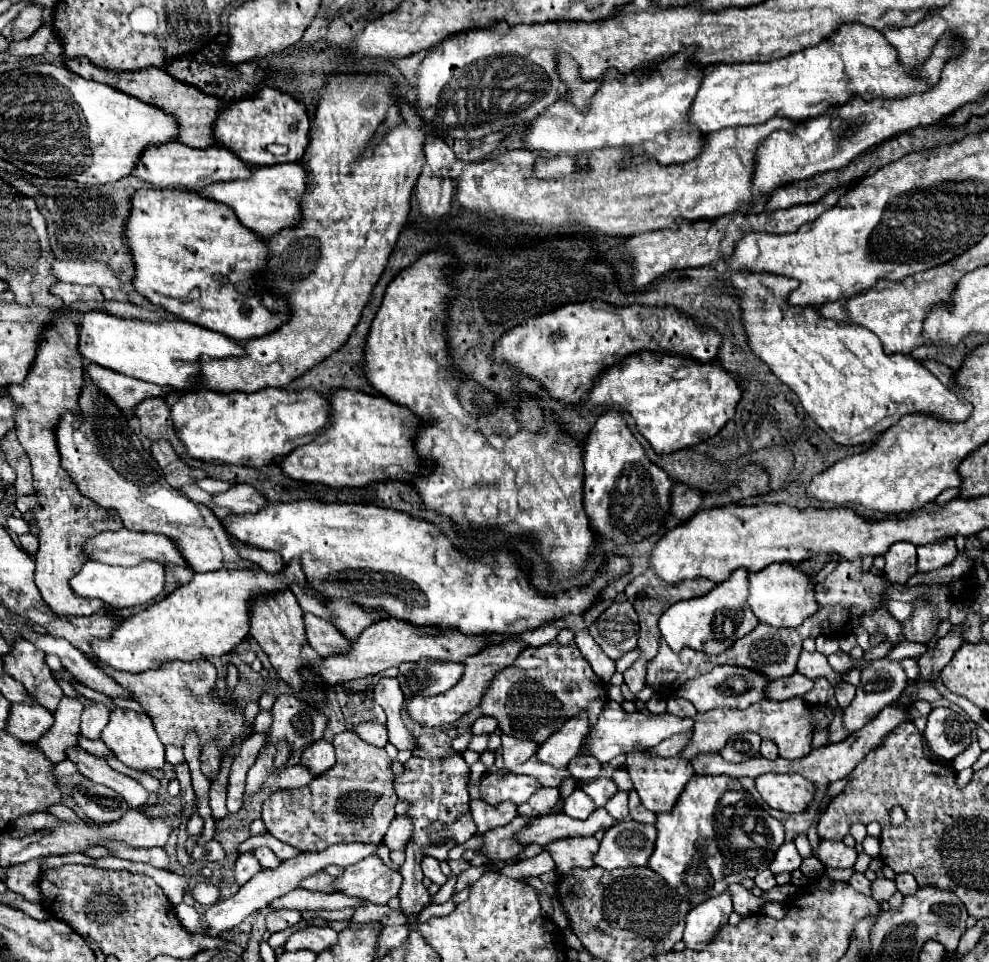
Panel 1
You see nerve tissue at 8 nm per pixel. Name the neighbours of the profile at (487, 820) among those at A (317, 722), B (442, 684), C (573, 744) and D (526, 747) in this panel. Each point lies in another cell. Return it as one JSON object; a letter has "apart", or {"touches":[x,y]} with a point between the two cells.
{"A":"apart","B":"apart","C":"apart","D":"apart"}

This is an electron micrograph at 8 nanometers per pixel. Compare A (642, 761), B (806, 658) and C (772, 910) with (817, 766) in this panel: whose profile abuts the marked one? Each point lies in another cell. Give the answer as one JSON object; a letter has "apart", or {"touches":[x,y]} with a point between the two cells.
{"A":{"touches":[692,768]},"B":"apart","C":"apart"}

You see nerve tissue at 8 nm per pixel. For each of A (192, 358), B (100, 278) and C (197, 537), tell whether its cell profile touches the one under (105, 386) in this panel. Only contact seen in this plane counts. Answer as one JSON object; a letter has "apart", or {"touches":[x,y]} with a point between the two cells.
{"A":{"touches":[130,376]},"B":"apart","C":{"touches":[106,396]}}

